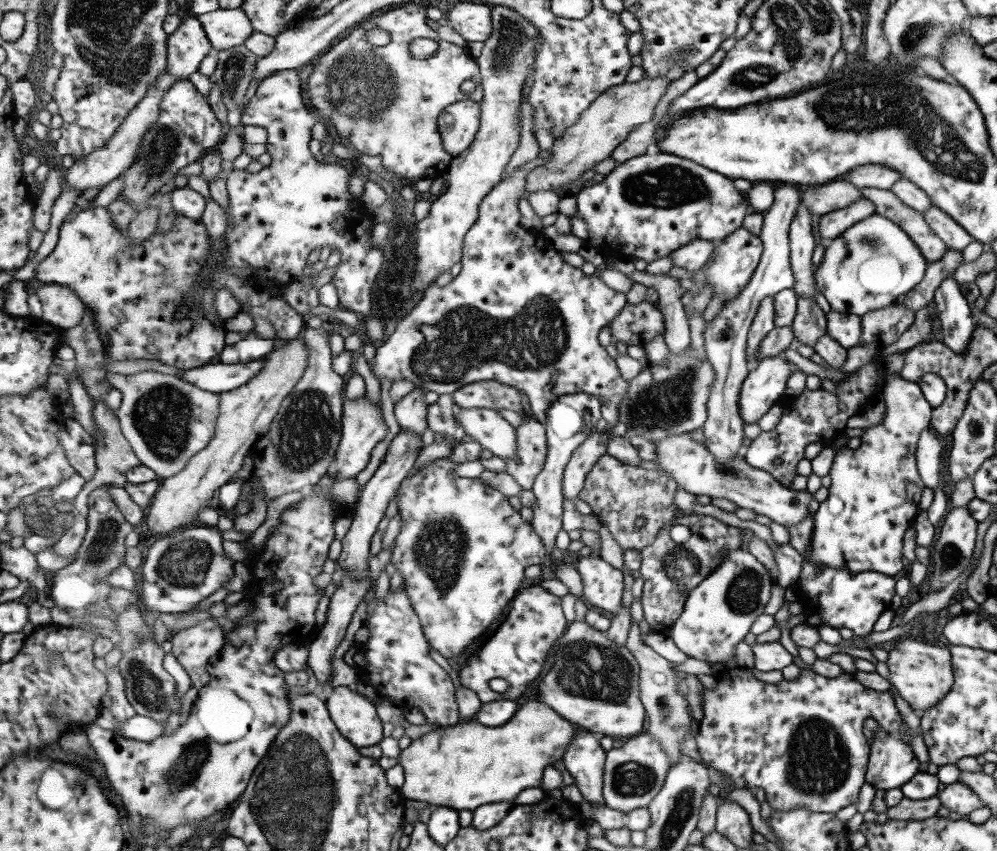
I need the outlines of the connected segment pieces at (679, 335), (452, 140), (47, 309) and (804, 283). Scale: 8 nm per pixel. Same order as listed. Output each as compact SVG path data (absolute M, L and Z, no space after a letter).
M633 270L633 274L629 276L629 280L633 284L641 284L645 288L653 288L659 296L659 314L663 316L663 340L665 346L671 354L681 354L687 350L687 346L691 344L689 338L689 326L687 326L687 314L685 308L681 304L681 288L679 288L679 280L669 278L667 274L657 274L657 276L649 276L645 272L637 272Z
M463 100L453 104L451 108L445 108L439 120L445 150L455 158L467 152L481 132L481 120L483 108L475 100Z
M53 284L33 292L39 296L43 304L43 322L49 322L51 326L57 326L59 330L67 332L83 322L87 306L71 288Z
M799 202L799 208L789 226L789 246L791 246L789 264L791 264L793 280L795 280L791 294L797 300L809 298L811 302L815 302L811 258L813 258L813 250L815 250L817 242L811 234L811 218L813 218L813 214L807 210L807 206L803 202Z

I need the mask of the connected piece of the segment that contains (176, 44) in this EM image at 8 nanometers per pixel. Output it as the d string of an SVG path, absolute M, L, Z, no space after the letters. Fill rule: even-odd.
M191 14L179 30L169 36L169 74L179 82L189 82L199 72L205 58L213 58L213 44L199 16Z

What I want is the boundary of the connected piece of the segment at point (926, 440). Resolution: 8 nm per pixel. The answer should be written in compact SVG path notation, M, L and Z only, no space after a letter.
M925 428L919 436L915 460L917 460L919 478L927 488L933 490L939 484L939 470L941 470L943 456L941 456L941 440L931 428Z

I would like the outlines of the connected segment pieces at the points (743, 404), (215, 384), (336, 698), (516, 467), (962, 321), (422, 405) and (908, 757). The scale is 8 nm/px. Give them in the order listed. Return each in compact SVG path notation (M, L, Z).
M783 354L759 360L755 370L751 370L741 384L741 394L737 400L741 422L757 424L761 416L767 414L785 394L787 378L795 370L797 368L793 368Z
M267 358L249 362L249 364L221 364L217 360L217 362L209 362L203 368L193 368L187 372L181 370L179 376L203 390L223 394L223 392L237 390L245 386L247 382L251 382L255 376L261 374L265 364L267 364Z
M339 686L329 696L327 704L335 724L355 748L379 746L385 740L375 702L369 702L347 686Z
M531 418L521 428L517 428L517 434L519 434L519 454L517 458L505 460L507 474L515 476L515 480L521 486L525 486L525 490L533 490L549 458L547 426Z
M943 278L935 290L933 304L941 322L941 342L957 356L965 356L969 338L975 330L973 314L967 300L959 292L959 284L951 278Z
M415 388L409 396L405 396L397 406L395 406L395 418L401 426L401 430L409 430L415 434L421 434L431 428L427 418L429 418L429 408L425 402L427 388Z
M877 728L871 736L869 762L865 772L865 784L871 784L873 790L899 790L919 772L919 762L913 756L911 748L895 738L893 734Z

